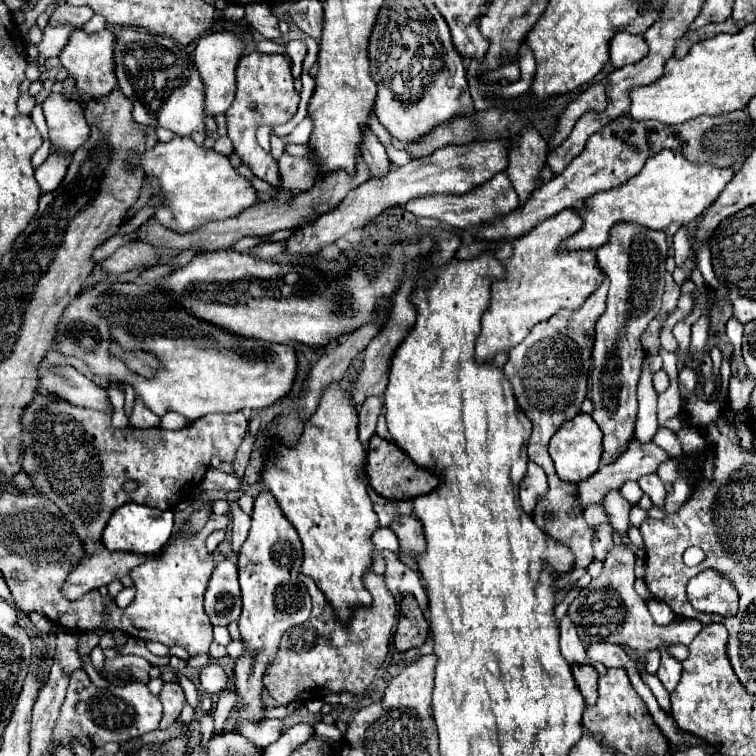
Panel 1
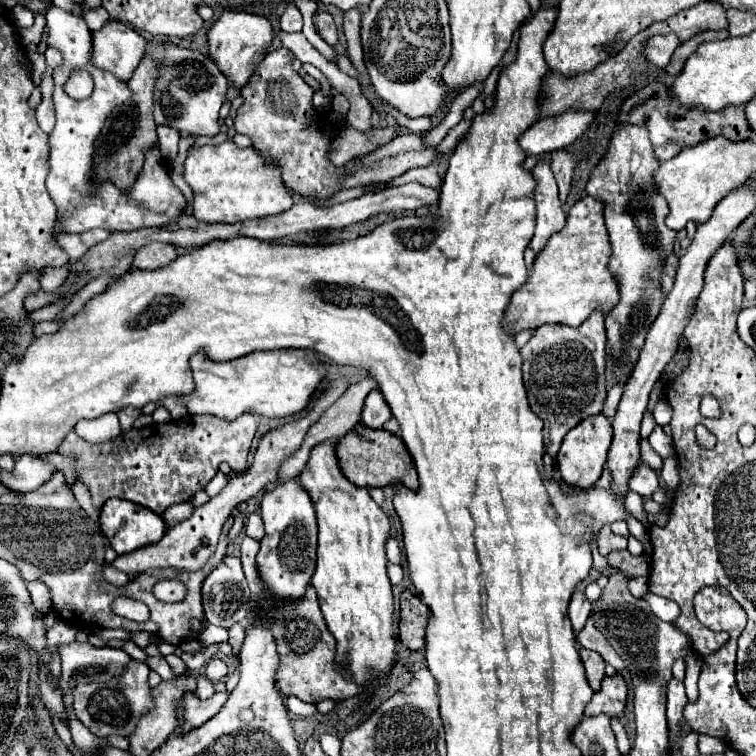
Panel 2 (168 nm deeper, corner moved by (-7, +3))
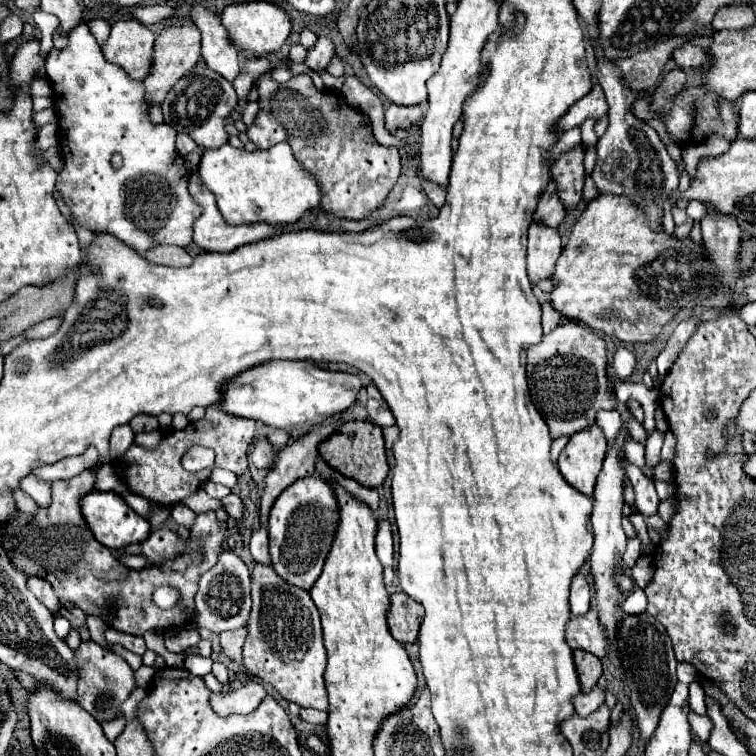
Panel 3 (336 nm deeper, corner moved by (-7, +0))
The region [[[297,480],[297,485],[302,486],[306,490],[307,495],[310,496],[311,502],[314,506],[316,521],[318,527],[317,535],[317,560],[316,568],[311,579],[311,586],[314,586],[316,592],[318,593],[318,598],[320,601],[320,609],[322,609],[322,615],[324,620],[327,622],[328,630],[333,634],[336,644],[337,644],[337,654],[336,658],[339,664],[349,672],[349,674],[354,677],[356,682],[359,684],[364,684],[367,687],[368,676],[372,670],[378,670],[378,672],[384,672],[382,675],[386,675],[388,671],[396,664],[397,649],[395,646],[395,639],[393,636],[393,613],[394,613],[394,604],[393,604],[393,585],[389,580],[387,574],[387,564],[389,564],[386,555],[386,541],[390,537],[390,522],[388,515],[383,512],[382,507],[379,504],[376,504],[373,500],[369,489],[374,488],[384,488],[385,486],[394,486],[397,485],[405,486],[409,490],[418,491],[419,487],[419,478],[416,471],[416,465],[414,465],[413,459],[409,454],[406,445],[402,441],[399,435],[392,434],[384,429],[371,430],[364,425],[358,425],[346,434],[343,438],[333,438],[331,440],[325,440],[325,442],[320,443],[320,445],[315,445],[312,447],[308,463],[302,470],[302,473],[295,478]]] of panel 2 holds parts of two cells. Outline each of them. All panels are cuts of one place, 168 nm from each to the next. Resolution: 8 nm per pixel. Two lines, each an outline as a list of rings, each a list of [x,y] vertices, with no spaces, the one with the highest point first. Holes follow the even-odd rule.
[[[358,425],[339,439],[336,452],[342,473],[358,487],[382,489],[388,485],[394,487],[401,485],[409,490],[418,491],[419,478],[416,465],[399,435],[384,429],[371,430],[364,425]]]
[[[333,438],[331,440],[325,440],[325,442],[320,443],[320,445],[315,445],[312,447],[308,463],[302,470],[302,473],[299,474],[298,477],[295,478],[297,480],[297,485],[302,486],[304,490],[306,490],[307,495],[310,496],[311,502],[314,506],[316,521],[318,527],[318,535],[317,535],[317,560],[316,560],[316,568],[314,574],[311,579],[311,586],[314,586],[316,592],[318,593],[318,598],[320,601],[320,609],[322,609],[322,615],[324,616],[324,620],[327,622],[328,630],[333,634],[336,644],[337,644],[337,654],[336,658],[339,664],[349,672],[349,674],[354,677],[356,682],[359,684],[364,684],[367,687],[368,676],[370,676],[370,672],[372,670],[378,670],[378,672],[384,672],[382,675],[386,675],[388,671],[396,664],[397,657],[397,649],[395,646],[395,639],[393,636],[393,613],[394,613],[394,604],[393,604],[393,585],[389,580],[387,574],[387,564],[389,564],[386,555],[386,541],[388,541],[388,537],[390,537],[390,522],[388,515],[383,512],[382,507],[379,504],[376,504],[373,500],[373,496],[371,495],[369,489],[361,488],[356,486],[356,484],[352,484],[346,476],[342,473],[342,469],[340,469],[340,464],[337,458],[336,447],[338,447],[339,438]]]

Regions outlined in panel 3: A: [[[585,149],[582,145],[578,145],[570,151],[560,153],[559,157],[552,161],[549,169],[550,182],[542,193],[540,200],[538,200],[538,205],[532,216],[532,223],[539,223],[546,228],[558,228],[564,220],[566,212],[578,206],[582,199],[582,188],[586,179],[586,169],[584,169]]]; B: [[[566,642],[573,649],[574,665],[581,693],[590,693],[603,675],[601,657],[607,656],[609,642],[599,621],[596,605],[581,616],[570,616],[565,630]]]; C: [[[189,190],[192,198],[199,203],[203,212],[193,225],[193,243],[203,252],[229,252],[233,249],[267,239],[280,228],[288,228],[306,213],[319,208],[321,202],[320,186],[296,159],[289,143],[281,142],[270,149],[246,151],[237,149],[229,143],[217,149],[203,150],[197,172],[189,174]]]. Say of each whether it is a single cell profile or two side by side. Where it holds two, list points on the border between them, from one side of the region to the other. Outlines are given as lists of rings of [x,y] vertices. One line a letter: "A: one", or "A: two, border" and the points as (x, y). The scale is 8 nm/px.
A: two, border (550, 181), (555, 184), (557, 197), (566, 211)
B: two, border (573, 650), (580, 648), (600, 658)
C: two, border (198, 171), (203, 184), (215, 197), (221, 216), (229, 224), (267, 223), (274, 228)

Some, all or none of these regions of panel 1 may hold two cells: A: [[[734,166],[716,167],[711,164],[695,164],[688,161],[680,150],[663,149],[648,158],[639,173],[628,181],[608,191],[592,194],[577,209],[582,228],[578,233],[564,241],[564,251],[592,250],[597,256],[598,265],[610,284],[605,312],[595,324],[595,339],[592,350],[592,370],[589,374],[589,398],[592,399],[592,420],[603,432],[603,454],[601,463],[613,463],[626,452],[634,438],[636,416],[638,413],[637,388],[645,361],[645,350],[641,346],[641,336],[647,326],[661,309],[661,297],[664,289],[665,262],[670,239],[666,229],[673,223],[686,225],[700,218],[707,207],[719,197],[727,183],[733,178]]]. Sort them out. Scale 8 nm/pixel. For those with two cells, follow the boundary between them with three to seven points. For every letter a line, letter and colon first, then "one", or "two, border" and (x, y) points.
A: two, border (665, 230), (619, 221), (609, 231), (605, 242), (595, 251)

